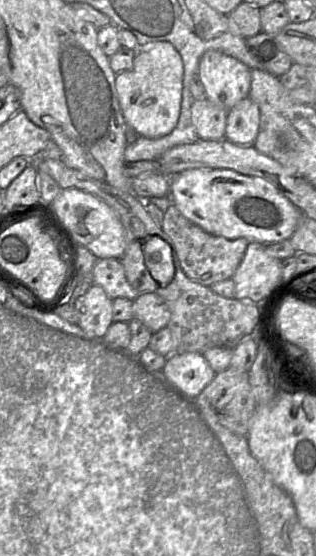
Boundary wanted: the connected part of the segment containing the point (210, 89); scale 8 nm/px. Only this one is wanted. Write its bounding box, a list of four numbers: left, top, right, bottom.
[198,51,251,110]

